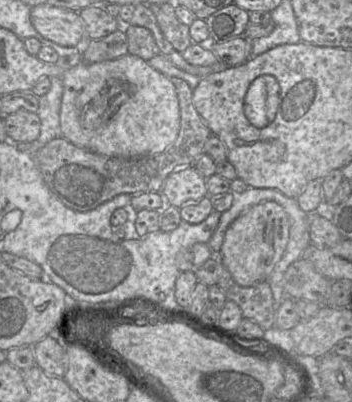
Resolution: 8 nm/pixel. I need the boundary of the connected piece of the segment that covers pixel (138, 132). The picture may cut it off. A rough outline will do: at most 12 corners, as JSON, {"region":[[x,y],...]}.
{"region":[[126,54],[61,77],[61,135],[109,157],[176,140],[171,80]]}

